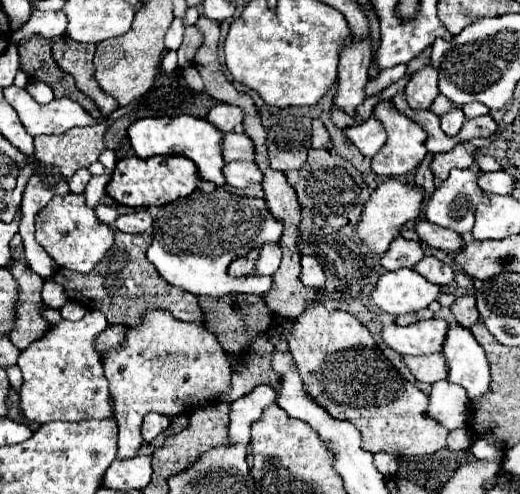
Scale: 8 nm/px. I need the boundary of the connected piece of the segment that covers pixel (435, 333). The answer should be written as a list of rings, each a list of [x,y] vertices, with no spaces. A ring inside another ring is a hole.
[[[431,318],[419,320],[409,326],[389,324],[383,326],[383,342],[399,354],[431,354],[441,352],[441,342],[445,338],[449,322]]]

